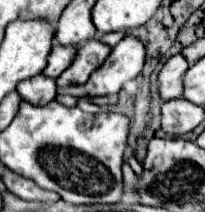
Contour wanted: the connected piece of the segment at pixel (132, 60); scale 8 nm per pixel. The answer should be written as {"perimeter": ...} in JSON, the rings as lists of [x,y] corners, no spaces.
{"perimeter":[[[136,37],[122,39],[106,57],[104,65],[98,67],[84,85],[70,85],[60,89],[74,97],[96,97],[118,93],[120,87],[134,79],[144,67],[146,49]]]}

